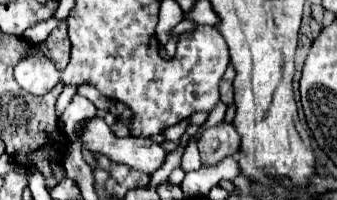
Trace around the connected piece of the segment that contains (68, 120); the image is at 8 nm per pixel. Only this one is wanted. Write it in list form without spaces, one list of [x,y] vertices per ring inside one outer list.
[[[74,94],[70,106],[64,110],[64,114],[60,118],[60,126],[70,136],[76,122],[80,122],[84,118],[94,118],[94,116],[96,116],[96,106],[88,98],[84,98],[80,94]]]

